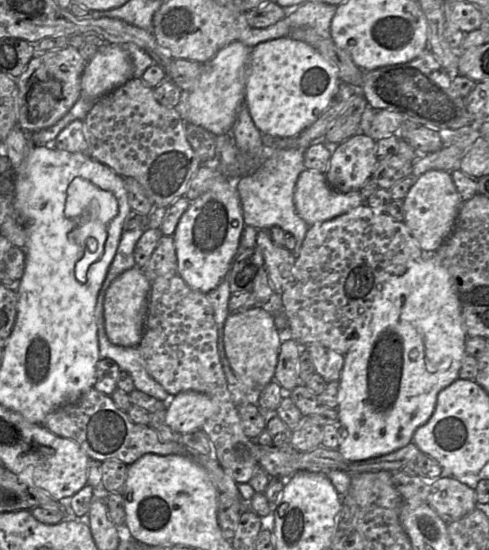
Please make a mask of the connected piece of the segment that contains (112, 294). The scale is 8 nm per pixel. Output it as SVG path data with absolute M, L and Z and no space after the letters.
M135 266L116 277L104 298L105 331L114 345L138 347L144 332L151 282L144 270Z

